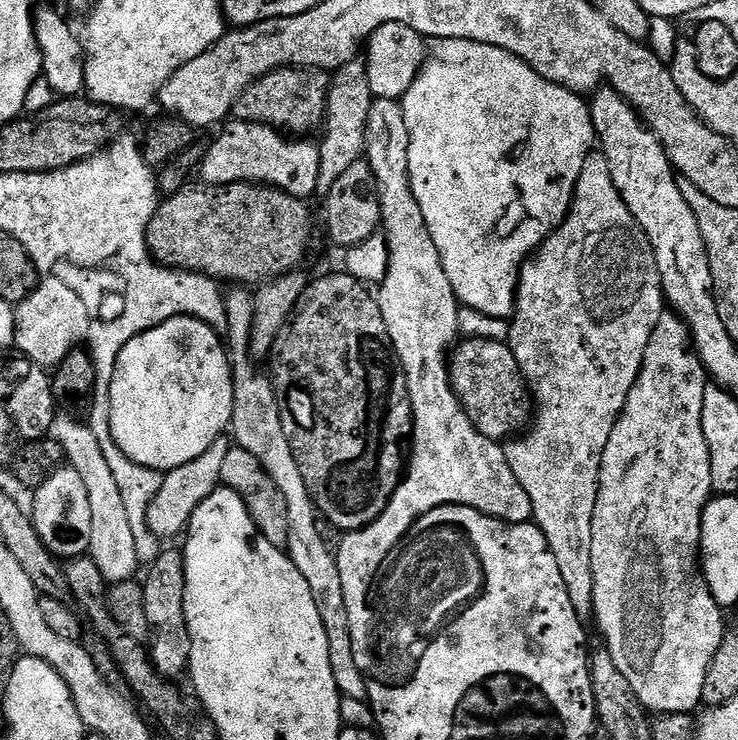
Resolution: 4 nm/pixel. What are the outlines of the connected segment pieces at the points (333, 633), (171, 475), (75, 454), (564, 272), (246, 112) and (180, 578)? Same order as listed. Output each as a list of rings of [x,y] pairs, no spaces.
[[[244,286],[233,289],[224,298],[228,323],[226,347],[234,378],[234,414],[230,436],[235,447],[254,454],[254,458],[262,462],[266,474],[270,474],[278,490],[282,490],[282,498],[286,498],[286,514],[290,514],[290,538],[286,551],[294,566],[298,566],[298,574],[306,578],[306,583],[310,585],[310,594],[314,594],[314,606],[318,606],[318,614],[322,614],[322,626],[326,626],[326,642],[330,642],[330,670],[334,670],[334,682],[347,699],[349,696],[352,700],[364,702],[368,698],[369,681],[364,672],[358,670],[358,662],[354,662],[354,642],[350,634],[350,618],[346,614],[346,598],[342,595],[342,578],[338,574],[336,553],[331,547],[328,549],[328,544],[320,533],[321,521],[318,519],[316,503],[312,501],[310,490],[306,490],[306,482],[298,471],[298,462],[294,462],[294,450],[290,450],[290,442],[286,442],[286,430],[282,430],[282,414],[272,377],[267,371],[260,372],[256,365],[258,360],[252,351],[252,327],[256,309],[253,293]]]
[[[219,436],[214,446],[210,446],[206,454],[194,458],[194,462],[186,462],[186,466],[178,466],[173,472],[163,473],[158,484],[158,494],[154,502],[150,502],[148,511],[148,524],[152,527],[152,533],[159,536],[161,541],[168,542],[171,536],[176,536],[179,532],[181,535],[187,529],[194,510],[198,510],[198,506],[202,506],[202,502],[206,502],[206,498],[210,498],[210,494],[214,494],[216,489],[221,487],[222,465],[229,447],[229,437]]]
[[[72,414],[57,415],[50,436],[64,447],[65,461],[74,470],[78,470],[78,474],[82,474],[82,482],[86,482],[91,519],[87,555],[91,556],[98,570],[102,570],[109,585],[113,585],[133,579],[137,575],[136,571],[141,571],[142,565],[138,558],[138,546],[134,546],[134,530],[130,527],[130,517],[122,503],[122,480],[116,477],[117,469],[106,463],[102,445],[95,437],[92,427],[80,420],[83,419]]]
[[[593,150],[586,158],[586,162],[582,162],[582,174],[578,174],[578,182],[576,183],[576,193],[572,196],[572,206],[568,210],[568,216],[565,218],[563,224],[551,232],[550,235],[544,239],[544,243],[524,261],[523,266],[520,267],[520,285],[516,288],[516,310],[510,321],[508,329],[507,343],[510,345],[514,358],[518,358],[518,366],[520,373],[524,376],[524,383],[528,385],[528,390],[531,399],[536,399],[536,404],[540,409],[535,409],[534,419],[531,421],[530,427],[526,434],[519,438],[512,438],[503,445],[504,453],[506,454],[506,462],[510,462],[510,470],[514,470],[514,478],[518,478],[518,482],[522,482],[522,490],[526,490],[526,494],[532,503],[532,520],[542,530],[542,534],[546,534],[546,542],[550,546],[550,550],[554,554],[555,560],[558,561],[558,571],[562,574],[562,582],[566,582],[566,594],[570,594],[570,602],[574,602],[574,610],[578,614],[578,618],[585,622],[591,621],[594,616],[594,570],[590,566],[590,526],[592,525],[592,515],[594,514],[594,502],[598,498],[598,486],[600,485],[600,467],[602,466],[602,454],[606,450],[606,442],[610,442],[610,434],[614,430],[614,426],[618,422],[618,418],[622,414],[622,410],[626,406],[626,398],[630,394],[630,390],[636,384],[636,379],[640,373],[640,367],[644,361],[646,354],[646,342],[650,342],[650,334],[654,334],[654,326],[658,326],[661,316],[665,315],[666,301],[664,298],[664,290],[660,287],[660,275],[658,274],[658,262],[654,258],[654,250],[648,244],[646,234],[642,230],[642,226],[638,226],[638,222],[630,214],[630,210],[626,206],[626,202],[622,202],[622,194],[618,194],[618,186],[614,186],[614,178],[610,174],[610,162],[606,162],[604,153],[599,150]]]
[[[279,68],[260,80],[255,80],[238,98],[238,102],[232,107],[231,115],[250,124],[269,124],[271,128],[288,134],[312,134],[308,132],[325,123],[329,87],[330,76],[327,71],[319,68]]]
[[[161,551],[160,556],[147,569],[148,577],[143,577],[146,594],[146,620],[150,622],[150,655],[153,666],[161,676],[180,678],[188,672],[190,658],[190,630],[186,622],[184,595],[186,594],[186,578],[184,577],[183,551]]]

